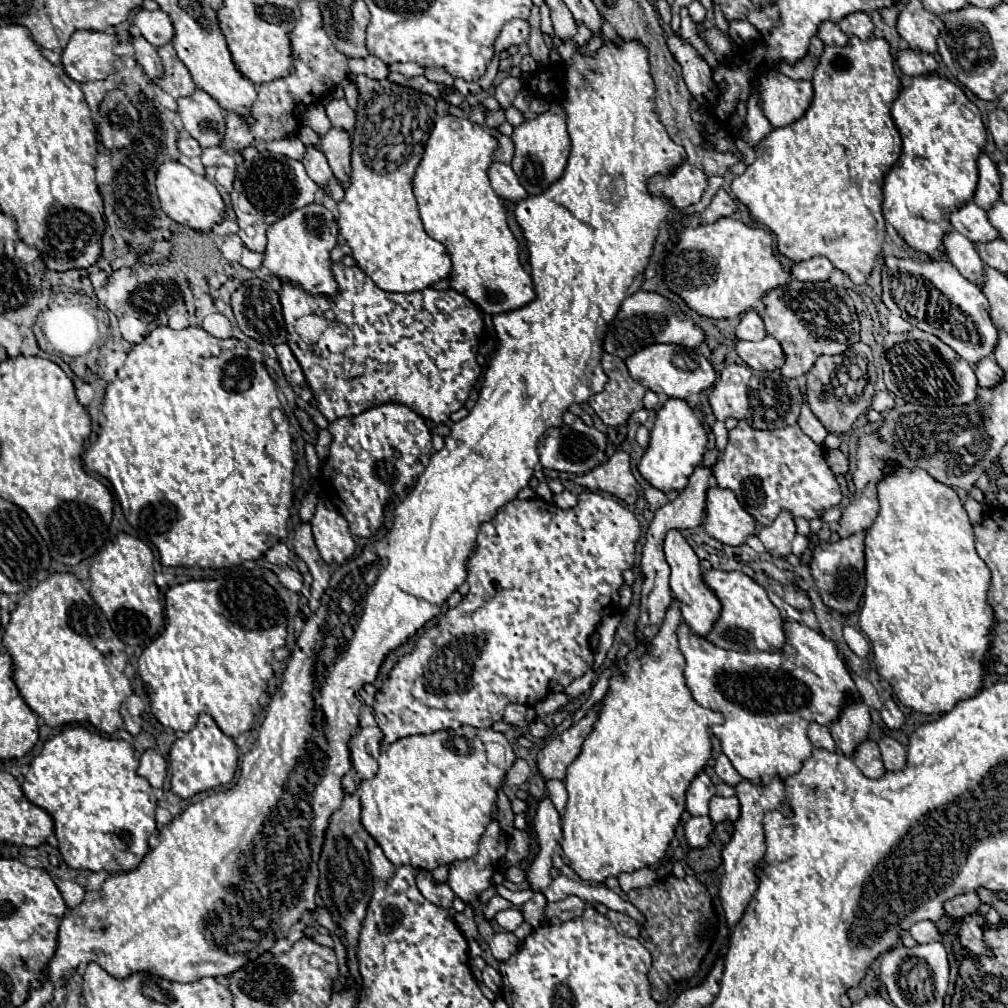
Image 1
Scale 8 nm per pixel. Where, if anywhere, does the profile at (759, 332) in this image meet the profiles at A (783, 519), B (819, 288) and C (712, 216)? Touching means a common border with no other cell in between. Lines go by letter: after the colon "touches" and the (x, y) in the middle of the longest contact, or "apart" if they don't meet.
A: apart
B: touches (764, 324)
C: apart

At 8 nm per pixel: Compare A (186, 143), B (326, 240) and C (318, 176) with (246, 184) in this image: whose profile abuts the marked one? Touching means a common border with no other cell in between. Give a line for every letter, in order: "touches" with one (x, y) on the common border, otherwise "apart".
A: apart
B: touches (278, 220)
C: touches (309, 175)

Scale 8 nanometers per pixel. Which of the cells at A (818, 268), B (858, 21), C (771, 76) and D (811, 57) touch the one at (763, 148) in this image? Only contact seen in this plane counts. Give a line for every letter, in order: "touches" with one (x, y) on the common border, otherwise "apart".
A: touches (819, 256)
B: touches (860, 38)
C: touches (803, 113)
D: touches (817, 63)

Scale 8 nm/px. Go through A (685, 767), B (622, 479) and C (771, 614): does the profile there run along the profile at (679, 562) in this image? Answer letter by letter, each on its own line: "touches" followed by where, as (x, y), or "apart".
A: touches (680, 609)
B: apart
C: touches (716, 597)

